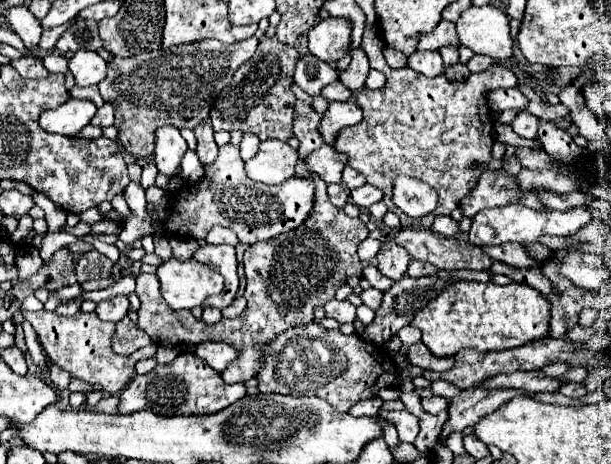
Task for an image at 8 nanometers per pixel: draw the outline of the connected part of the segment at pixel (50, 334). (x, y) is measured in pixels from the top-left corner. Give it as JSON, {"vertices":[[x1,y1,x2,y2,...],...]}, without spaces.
{"vertices":[[36,311,36,313,24,313,24,317,32,323,34,331,38,333,48,357,62,369,66,369,72,377,78,377,90,385,98,383,106,393,114,395,120,393,122,387,132,379,134,365,140,359,148,359,156,355,156,343,142,347,134,351,132,355,118,355,112,349,112,339,116,333,116,323,98,319,96,313,84,313,78,311,72,317,60,317,56,313,48,311]]}

